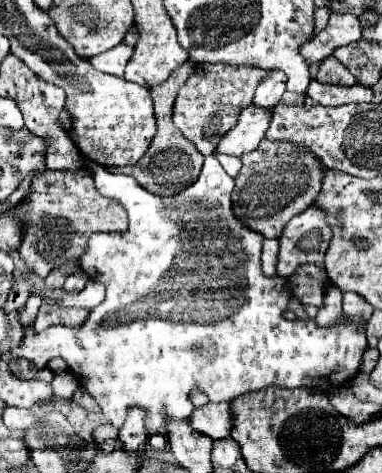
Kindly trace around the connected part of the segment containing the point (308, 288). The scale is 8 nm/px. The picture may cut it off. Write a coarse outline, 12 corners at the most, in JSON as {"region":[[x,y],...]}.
{"region":[[315,264],[289,278],[303,304],[323,306],[327,274]]}

